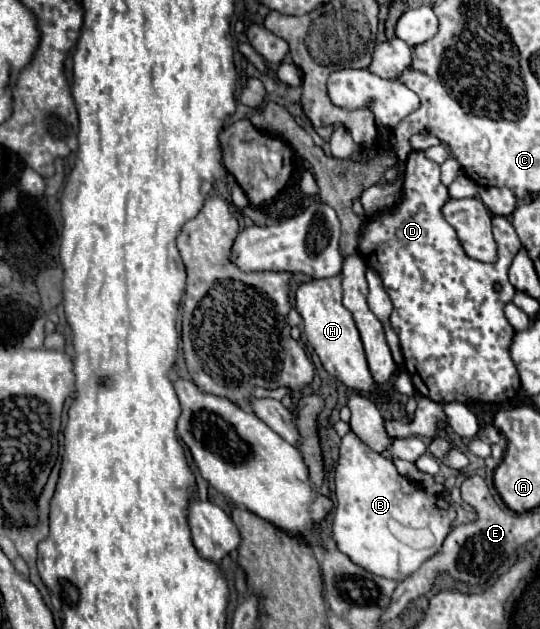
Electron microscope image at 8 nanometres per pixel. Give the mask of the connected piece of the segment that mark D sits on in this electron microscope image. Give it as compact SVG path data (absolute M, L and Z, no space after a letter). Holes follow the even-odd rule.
M413 150L405 164L405 178L399 202L369 218L359 232L359 256L373 268L393 302L391 326L399 336L405 368L413 378L413 386L419 394L433 402L495 402L505 404L517 396L519 374L509 356L509 346L515 336L515 328L503 314L503 306L513 300L515 288L507 278L509 264L521 248L521 240L515 234L511 222L503 216L493 216L493 236L499 244L499 262L481 264L469 258L453 230L443 218L441 208L451 200L447 186L439 180L439 164L429 160L423 150ZM493 284L501 284L501 290L493 290Z

